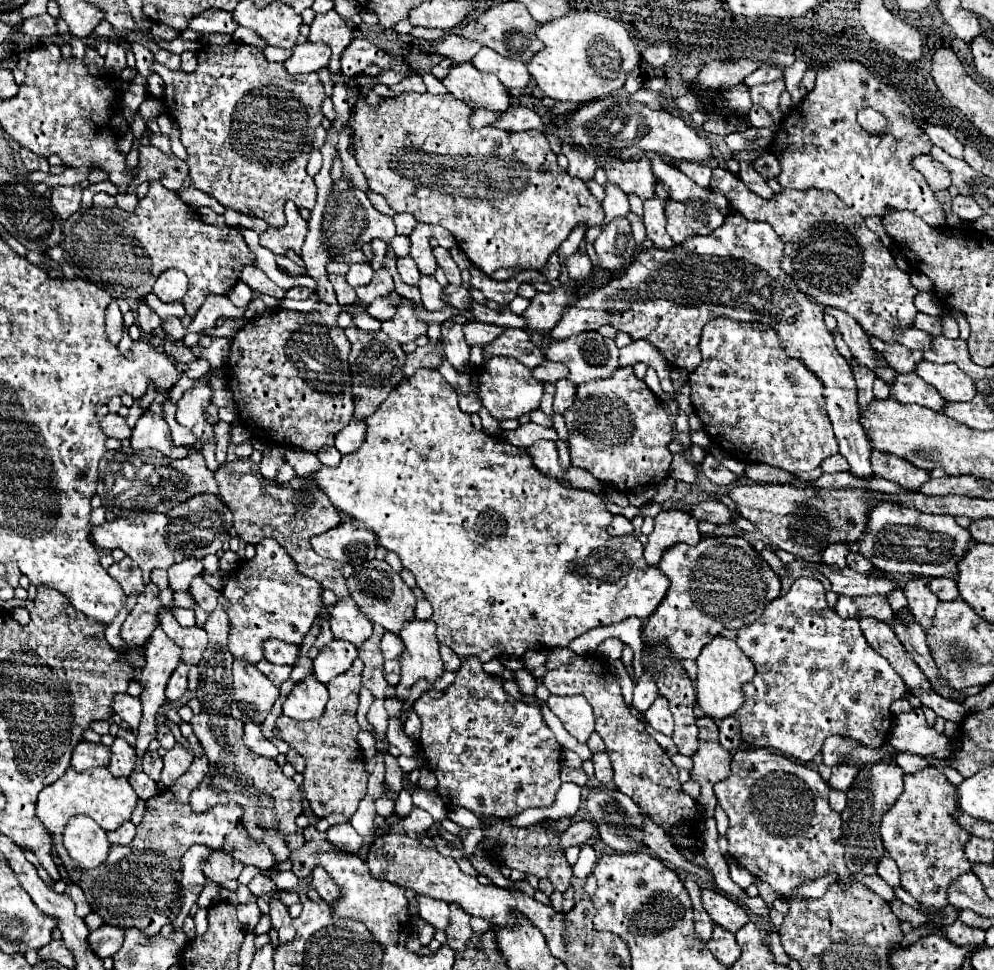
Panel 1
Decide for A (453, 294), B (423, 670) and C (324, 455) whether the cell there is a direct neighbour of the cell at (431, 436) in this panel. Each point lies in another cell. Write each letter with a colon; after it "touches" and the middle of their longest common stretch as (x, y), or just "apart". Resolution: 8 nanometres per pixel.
A: apart
B: touches (435, 632)
C: touches (335, 465)

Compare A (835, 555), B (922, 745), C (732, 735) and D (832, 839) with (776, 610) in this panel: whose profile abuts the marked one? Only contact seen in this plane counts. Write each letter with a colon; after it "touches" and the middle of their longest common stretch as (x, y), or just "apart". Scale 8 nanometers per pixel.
A: apart
B: touches (890, 727)
C: touches (740, 728)
D: touches (779, 753)

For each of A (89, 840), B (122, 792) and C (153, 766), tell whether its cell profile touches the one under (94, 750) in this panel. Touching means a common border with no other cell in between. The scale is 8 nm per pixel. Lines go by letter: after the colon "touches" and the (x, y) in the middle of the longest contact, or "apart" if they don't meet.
A: apart
B: touches (88, 768)
C: apart

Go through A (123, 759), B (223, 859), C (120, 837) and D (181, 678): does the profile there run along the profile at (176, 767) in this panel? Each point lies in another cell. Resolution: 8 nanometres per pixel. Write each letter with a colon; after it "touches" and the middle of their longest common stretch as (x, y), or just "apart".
A: apart
B: apart
C: apart
D: apart

